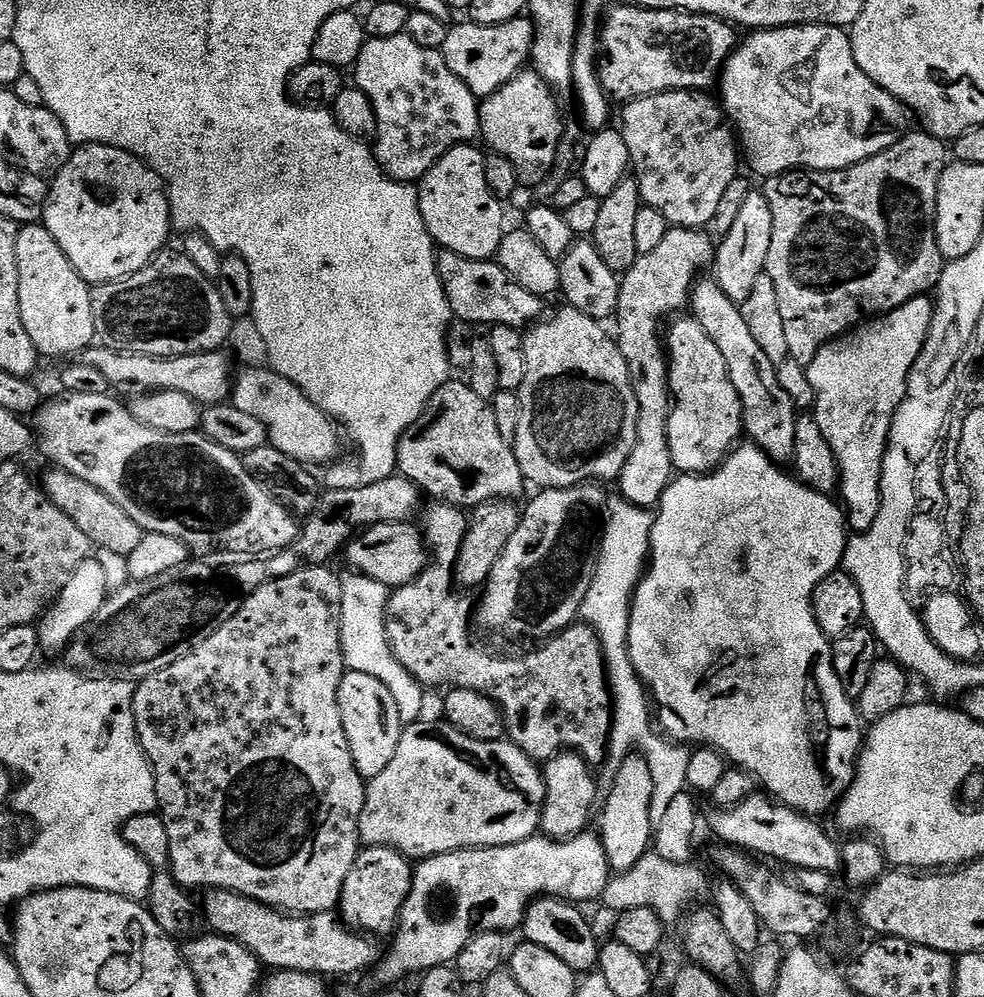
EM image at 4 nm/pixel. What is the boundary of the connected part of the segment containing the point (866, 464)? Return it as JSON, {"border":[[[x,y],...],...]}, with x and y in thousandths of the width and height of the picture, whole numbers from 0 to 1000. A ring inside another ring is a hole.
{"border":[[[934,297],[898,317],[883,320],[865,333],[850,338],[831,351],[827,363],[820,366],[821,385],[829,396],[829,429],[846,452],[854,477],[854,497],[860,515],[860,526],[867,535],[883,534],[892,519],[894,480],[902,437],[907,434],[907,420],[919,402],[925,371],[933,363],[933,355],[943,338],[947,326],[949,305],[943,297]]]}

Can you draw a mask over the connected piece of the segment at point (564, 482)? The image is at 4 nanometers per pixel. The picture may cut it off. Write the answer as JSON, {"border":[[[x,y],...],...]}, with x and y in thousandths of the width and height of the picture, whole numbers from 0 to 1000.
{"border":[[[573,307],[566,317],[558,316],[548,323],[542,324],[536,330],[533,337],[533,350],[535,351],[535,379],[526,391],[528,399],[528,414],[526,415],[526,431],[522,448],[526,467],[530,467],[530,475],[538,486],[549,485],[550,490],[555,489],[578,489],[584,485],[596,485],[599,483],[625,482],[632,475],[632,469],[636,467],[636,459],[644,451],[644,443],[648,439],[648,403],[642,386],[642,376],[636,367],[636,359],[632,359],[632,351],[625,340],[618,338],[615,326],[604,320],[603,317],[591,315],[585,309]]]}

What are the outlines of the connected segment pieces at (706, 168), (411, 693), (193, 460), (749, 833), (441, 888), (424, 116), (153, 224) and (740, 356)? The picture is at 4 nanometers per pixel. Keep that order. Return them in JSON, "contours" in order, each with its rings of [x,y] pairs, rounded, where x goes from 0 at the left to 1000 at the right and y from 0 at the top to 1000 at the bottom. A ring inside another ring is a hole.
{"contours":[[[[715,90],[670,92],[664,96],[649,96],[633,105],[632,131],[640,169],[650,188],[650,200],[688,229],[718,230],[730,215],[730,207],[742,183],[750,180],[748,168],[754,164],[750,137],[735,107],[720,95]]],[[[354,576],[347,581],[348,616],[346,617],[346,639],[350,653],[350,668],[355,674],[376,676],[376,680],[384,680],[396,696],[400,696],[400,704],[404,704],[404,716],[408,727],[423,725],[432,717],[432,691],[404,664],[394,646],[392,623],[394,622],[394,599],[396,591],[388,584],[375,578]]],[[[61,395],[58,401],[46,404],[36,414],[35,437],[41,441],[45,457],[56,468],[91,483],[104,491],[136,524],[140,524],[143,535],[169,536],[181,540],[199,556],[220,556],[223,550],[241,554],[244,560],[264,560],[296,551],[304,538],[306,527],[263,485],[252,472],[241,454],[222,447],[202,432],[189,435],[169,435],[152,427],[144,427],[136,419],[133,408],[114,395]]],[[[779,796],[759,798],[744,810],[728,812],[720,822],[725,837],[737,848],[759,853],[769,860],[782,859],[793,867],[802,867],[805,873],[818,871],[842,877],[853,876],[856,871],[855,848],[849,847],[829,825],[826,819],[801,810]]],[[[595,832],[588,839],[581,839],[578,843],[559,843],[552,837],[540,839],[538,843],[532,843],[525,847],[518,849],[502,849],[501,851],[470,851],[466,855],[454,855],[448,859],[437,859],[433,863],[428,863],[422,868],[419,876],[419,892],[413,901],[413,905],[407,914],[405,924],[400,932],[400,938],[397,940],[398,952],[389,956],[388,962],[385,964],[384,970],[381,972],[382,979],[386,983],[407,983],[410,979],[415,979],[418,975],[423,977],[430,976],[436,971],[445,970],[447,968],[458,968],[462,964],[470,952],[474,949],[474,945],[478,945],[478,941],[485,935],[510,935],[519,936],[519,931],[527,932],[533,925],[533,919],[537,915],[537,911],[541,904],[553,901],[564,901],[566,903],[576,903],[578,905],[590,905],[589,903],[607,903],[609,904],[614,898],[616,889],[620,882],[620,872],[615,866],[615,851],[609,838],[603,837],[601,834]]],[[[414,34],[396,38],[371,39],[360,65],[361,87],[367,88],[380,106],[384,130],[380,141],[382,161],[397,181],[426,183],[455,151],[466,144],[481,143],[488,136],[486,97],[453,66],[446,48],[425,46]]],[[[87,144],[78,147],[74,151],[73,157],[67,162],[67,166],[63,166],[63,171],[57,174],[52,182],[43,224],[47,231],[51,231],[55,243],[59,243],[59,247],[63,247],[63,255],[67,255],[67,259],[71,259],[75,271],[79,271],[81,278],[90,287],[111,285],[117,281],[127,281],[130,277],[140,275],[140,271],[144,271],[147,267],[153,265],[160,257],[168,252],[167,244],[170,243],[171,236],[176,236],[177,233],[175,212],[171,206],[171,191],[167,188],[167,181],[151,164],[147,164],[146,161],[141,160],[136,154],[132,154],[128,150],[120,150],[116,146],[108,146],[107,144]]],[[[708,280],[701,294],[702,316],[711,322],[717,335],[726,339],[726,347],[730,347],[730,351],[734,351],[734,359],[738,359],[742,383],[746,383],[746,391],[750,391],[750,399],[756,412],[756,433],[759,440],[775,451],[788,465],[800,466],[800,461],[810,460],[809,405],[789,374],[792,373],[790,366],[778,359],[778,351],[774,351],[766,335],[762,335],[762,327],[753,306],[745,303],[732,290],[727,280],[715,280]]]]}

